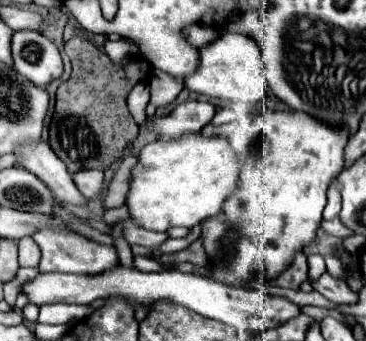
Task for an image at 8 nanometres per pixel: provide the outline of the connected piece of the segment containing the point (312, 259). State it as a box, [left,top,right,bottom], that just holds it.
[307,255,325,281]

